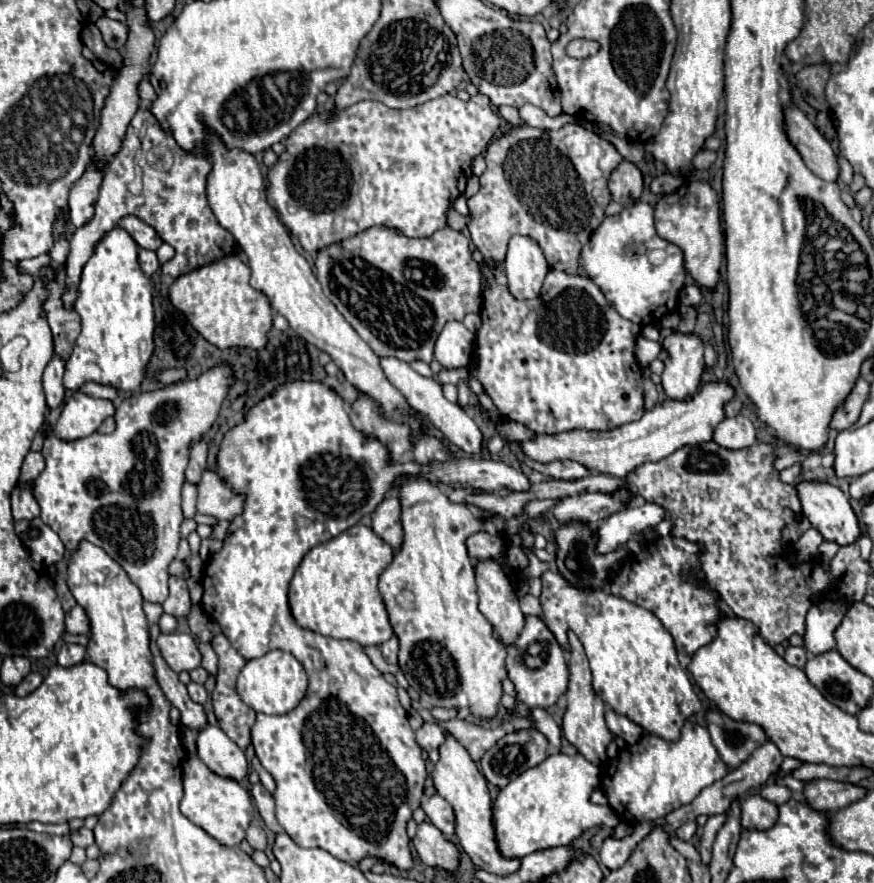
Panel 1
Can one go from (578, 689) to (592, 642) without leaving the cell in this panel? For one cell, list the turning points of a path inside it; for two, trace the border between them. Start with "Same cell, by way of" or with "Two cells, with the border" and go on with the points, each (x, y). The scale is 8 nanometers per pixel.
Two cells, with the border (569, 652), (568, 633), (573, 631), (581, 640), (587, 655), (595, 692), (601, 697), (607, 708)

